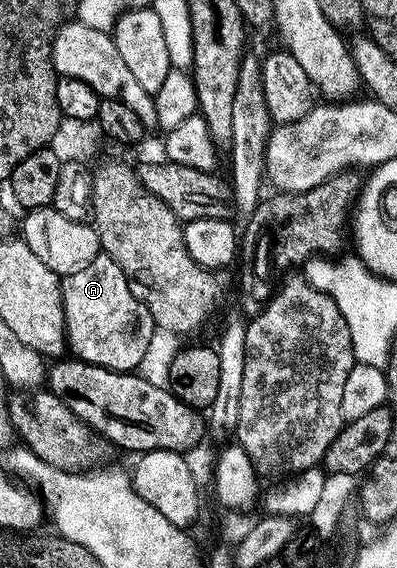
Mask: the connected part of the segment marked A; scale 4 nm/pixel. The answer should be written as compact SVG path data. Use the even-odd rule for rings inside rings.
M104 255L91 259L91 263L87 263L87 267L79 267L79 271L64 274L61 298L65 316L65 340L68 352L76 360L86 361L88 365L114 369L120 373L128 373L138 368L137 364L144 359L145 352L153 341L155 326L153 317L149 314L149 306L138 294L137 297L133 294L132 288L134 289L134 286L119 267L119 263Z

